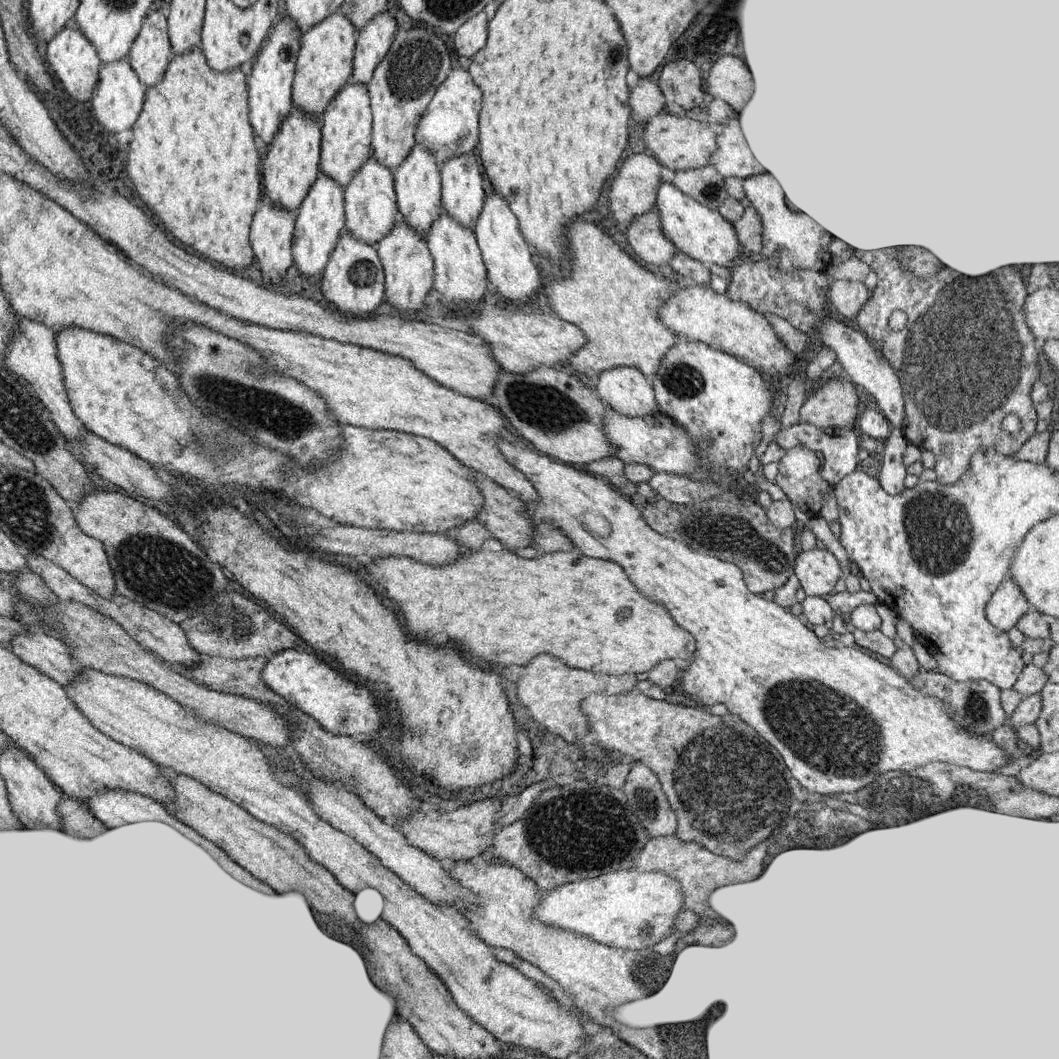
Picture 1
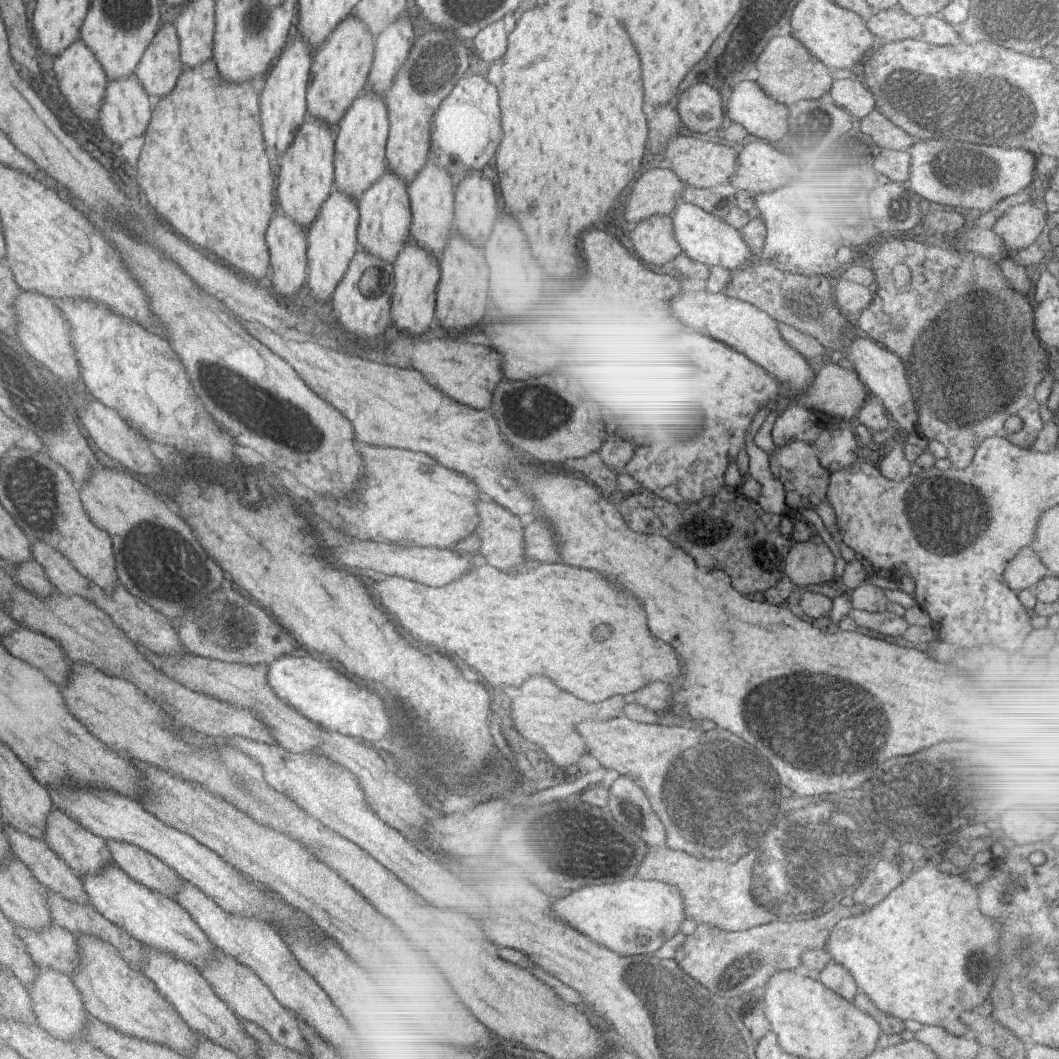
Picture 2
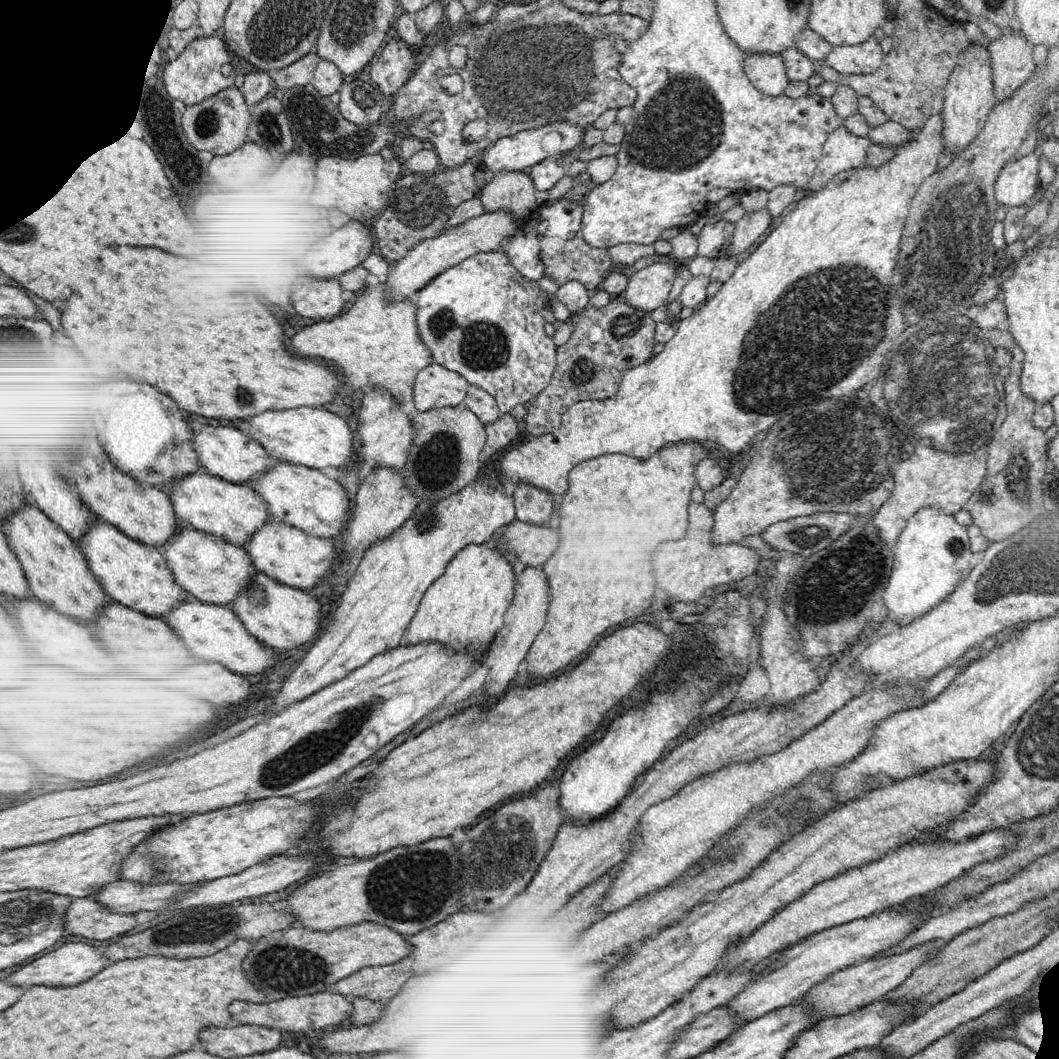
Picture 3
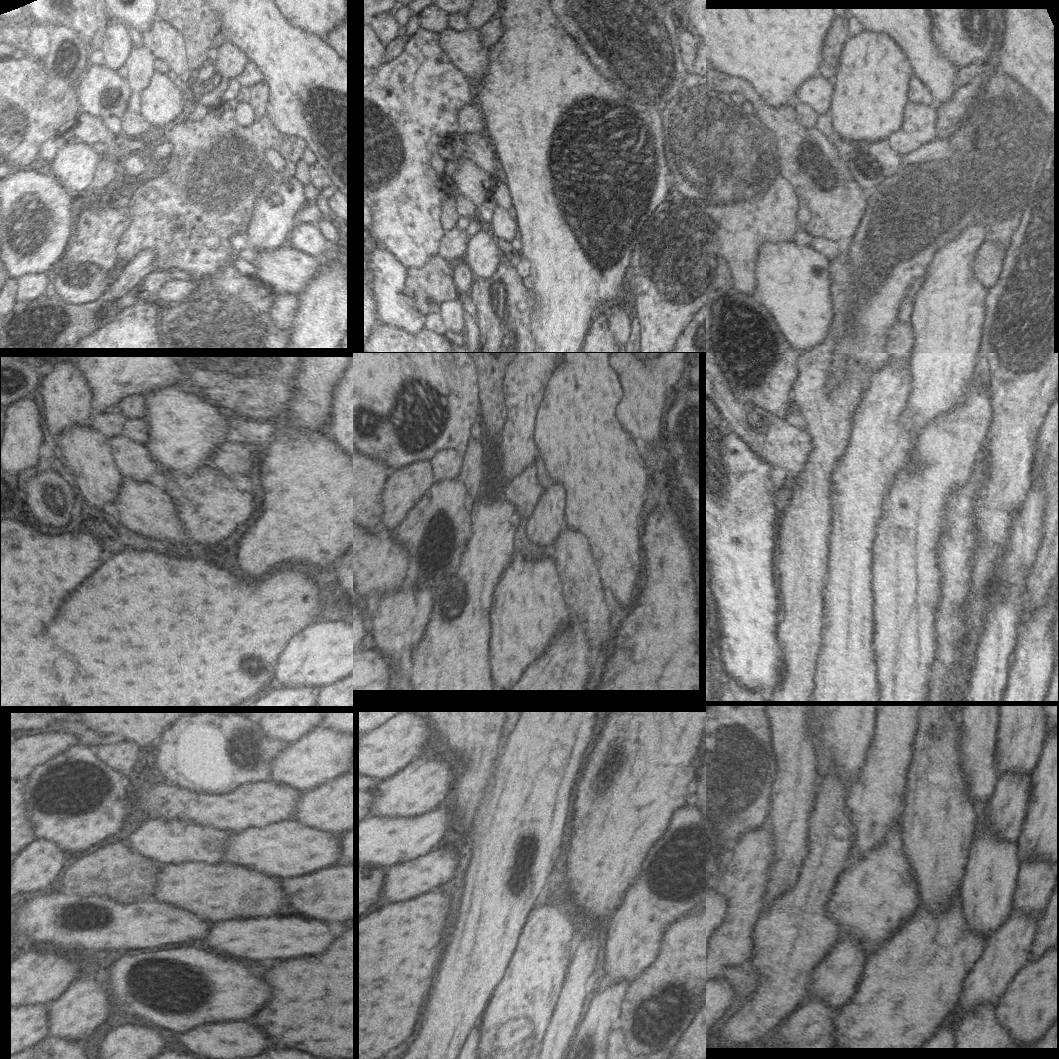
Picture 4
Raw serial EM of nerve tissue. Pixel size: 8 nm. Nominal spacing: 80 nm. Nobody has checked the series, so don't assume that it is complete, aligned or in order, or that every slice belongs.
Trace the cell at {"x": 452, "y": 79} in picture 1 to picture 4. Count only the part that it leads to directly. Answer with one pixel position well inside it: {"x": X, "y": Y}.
{"x": 209, "y": 753}

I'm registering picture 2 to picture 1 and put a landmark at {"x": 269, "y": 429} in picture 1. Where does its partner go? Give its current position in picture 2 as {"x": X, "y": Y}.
{"x": 281, "y": 435}

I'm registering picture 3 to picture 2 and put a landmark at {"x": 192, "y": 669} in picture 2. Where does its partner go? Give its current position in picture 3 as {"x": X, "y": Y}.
{"x": 533, "y": 904}

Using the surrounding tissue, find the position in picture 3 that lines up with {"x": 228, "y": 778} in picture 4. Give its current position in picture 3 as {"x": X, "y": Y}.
{"x": 144, "y": 470}

